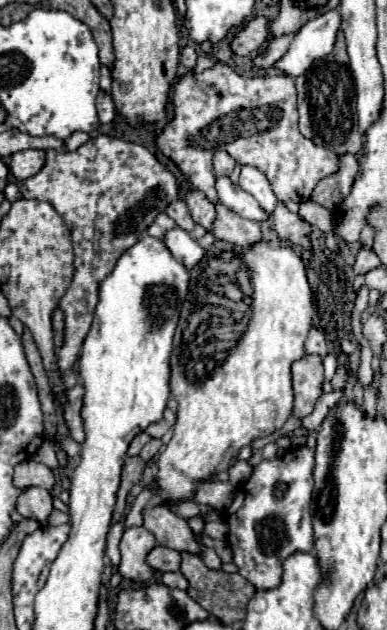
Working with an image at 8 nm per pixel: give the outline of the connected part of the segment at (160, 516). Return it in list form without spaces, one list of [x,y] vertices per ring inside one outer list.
[[[156,505],[152,509],[144,509],[144,527],[154,533],[158,545],[176,549],[180,553],[202,555],[202,547],[196,541],[190,525],[186,519],[178,517],[164,505]]]

